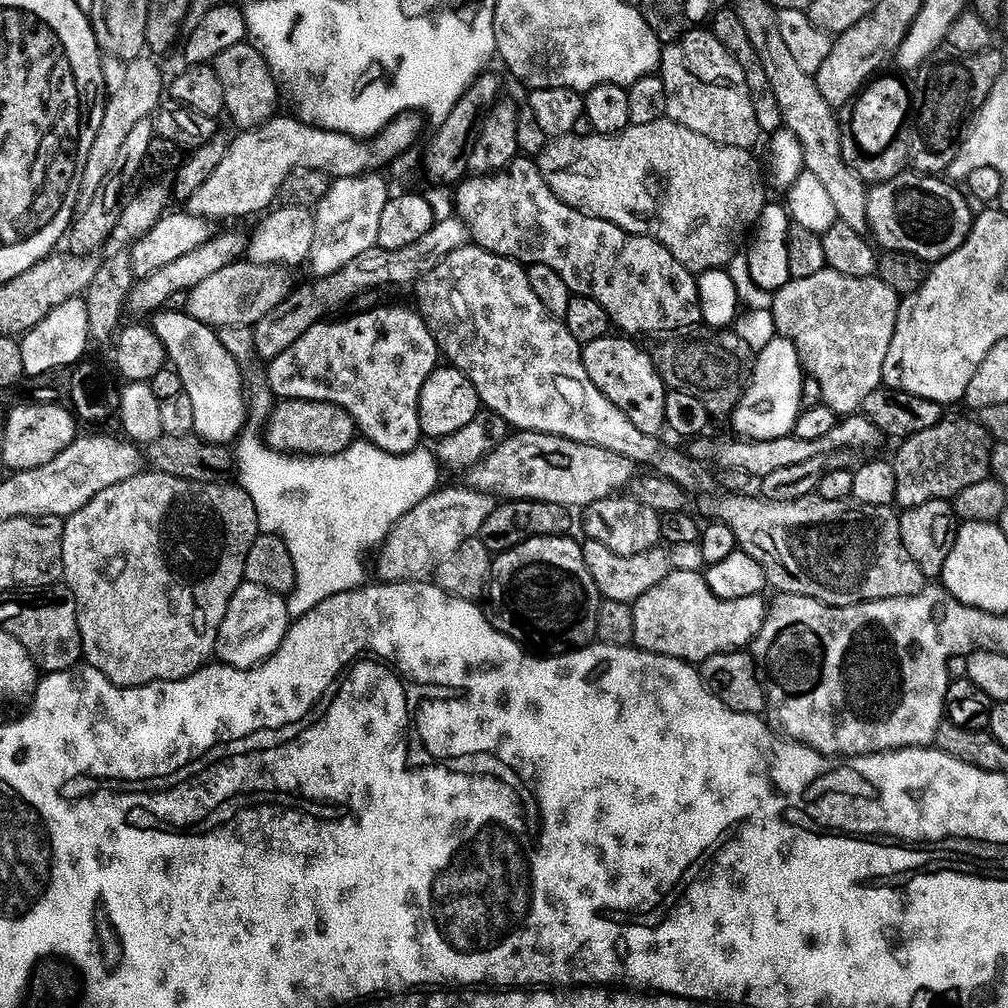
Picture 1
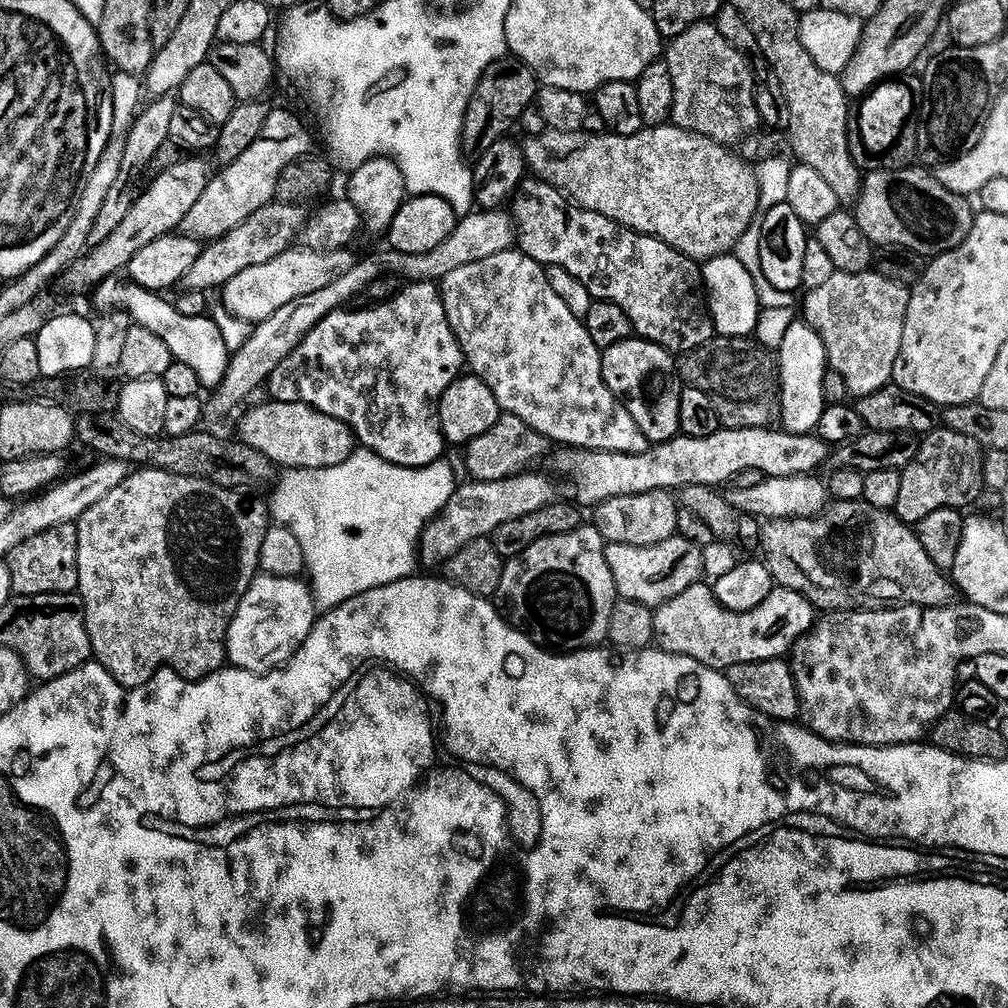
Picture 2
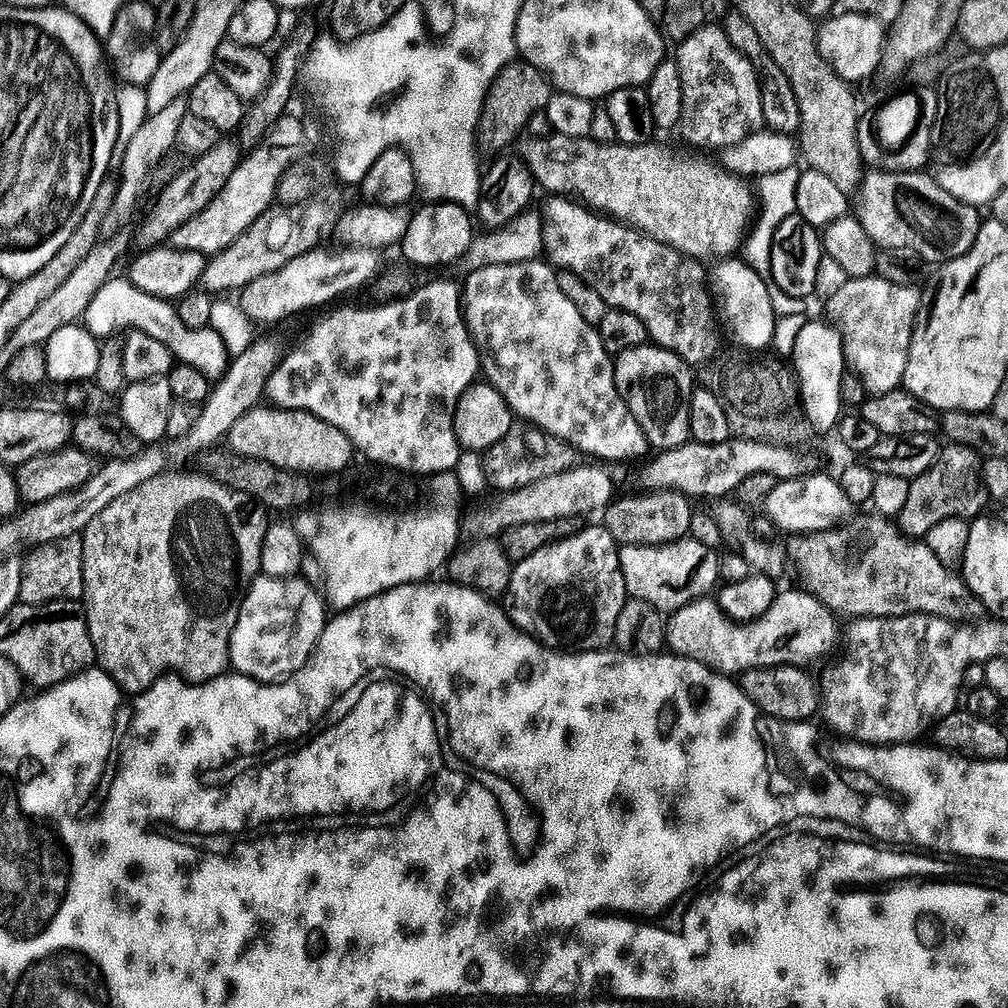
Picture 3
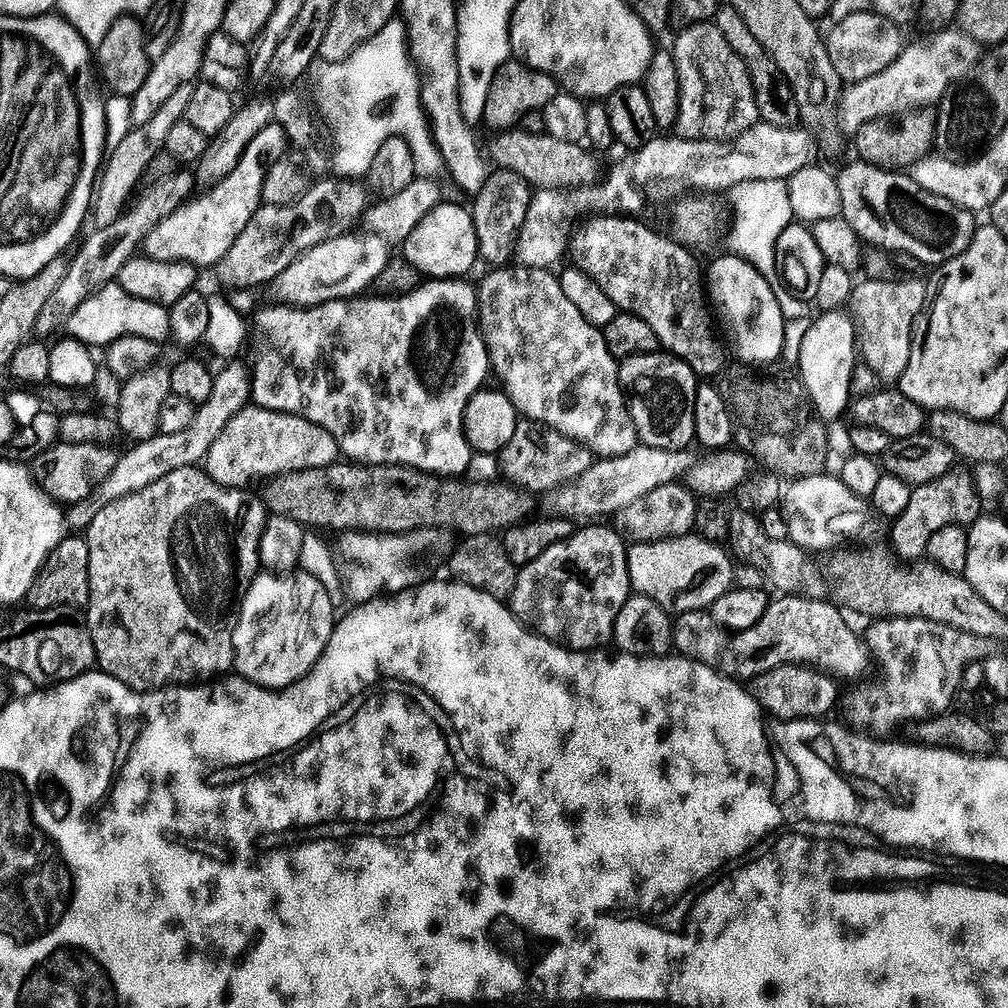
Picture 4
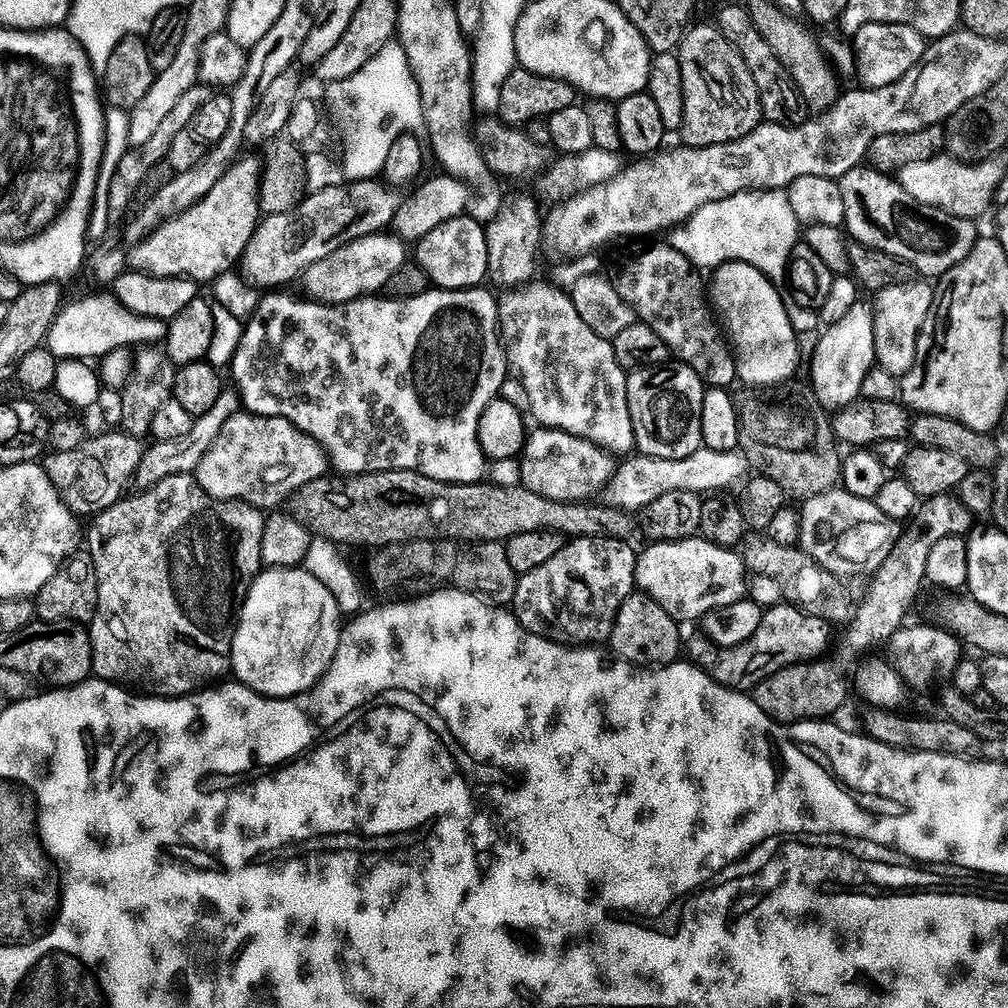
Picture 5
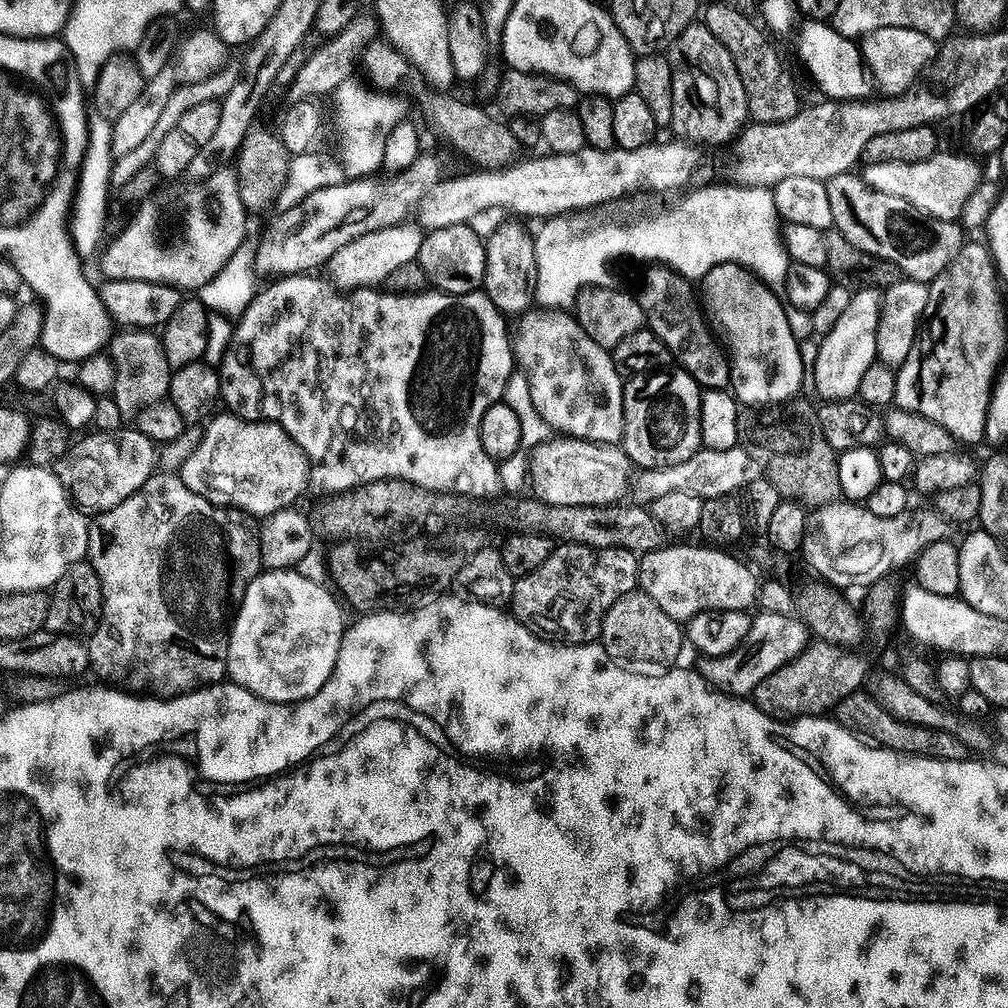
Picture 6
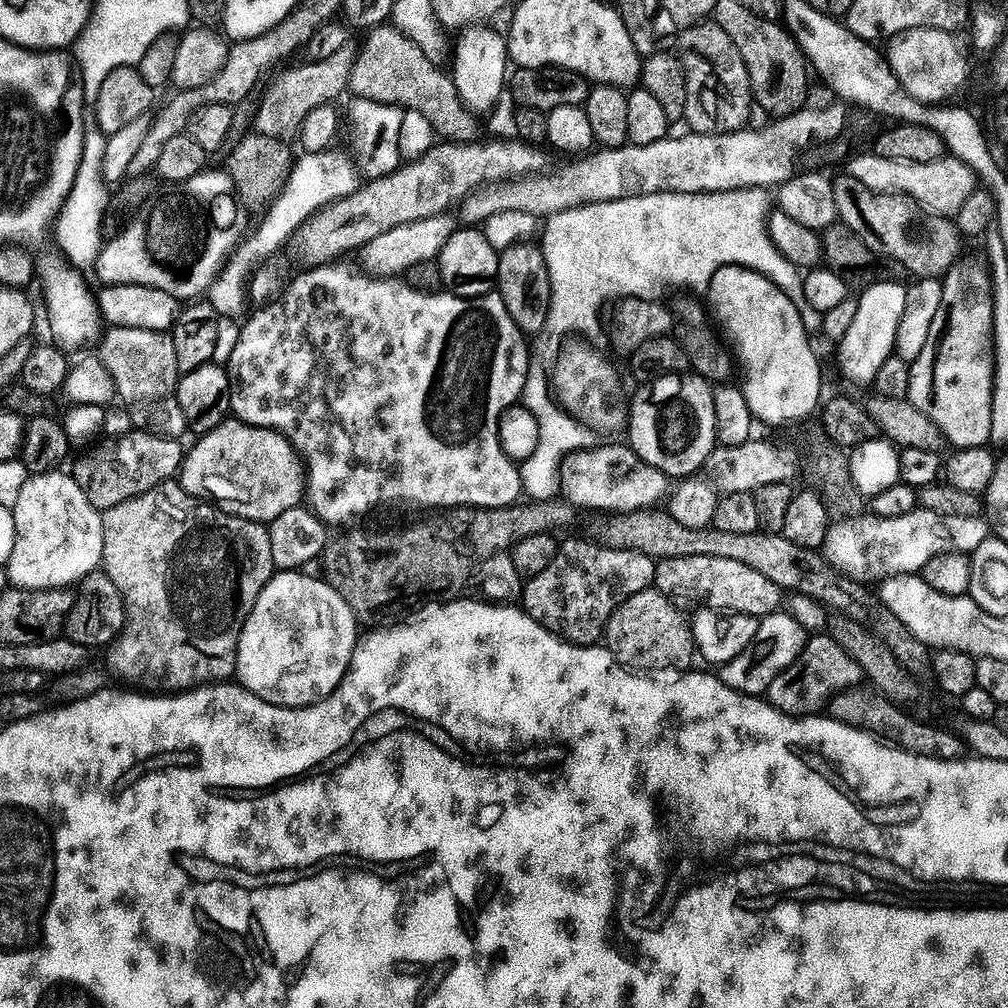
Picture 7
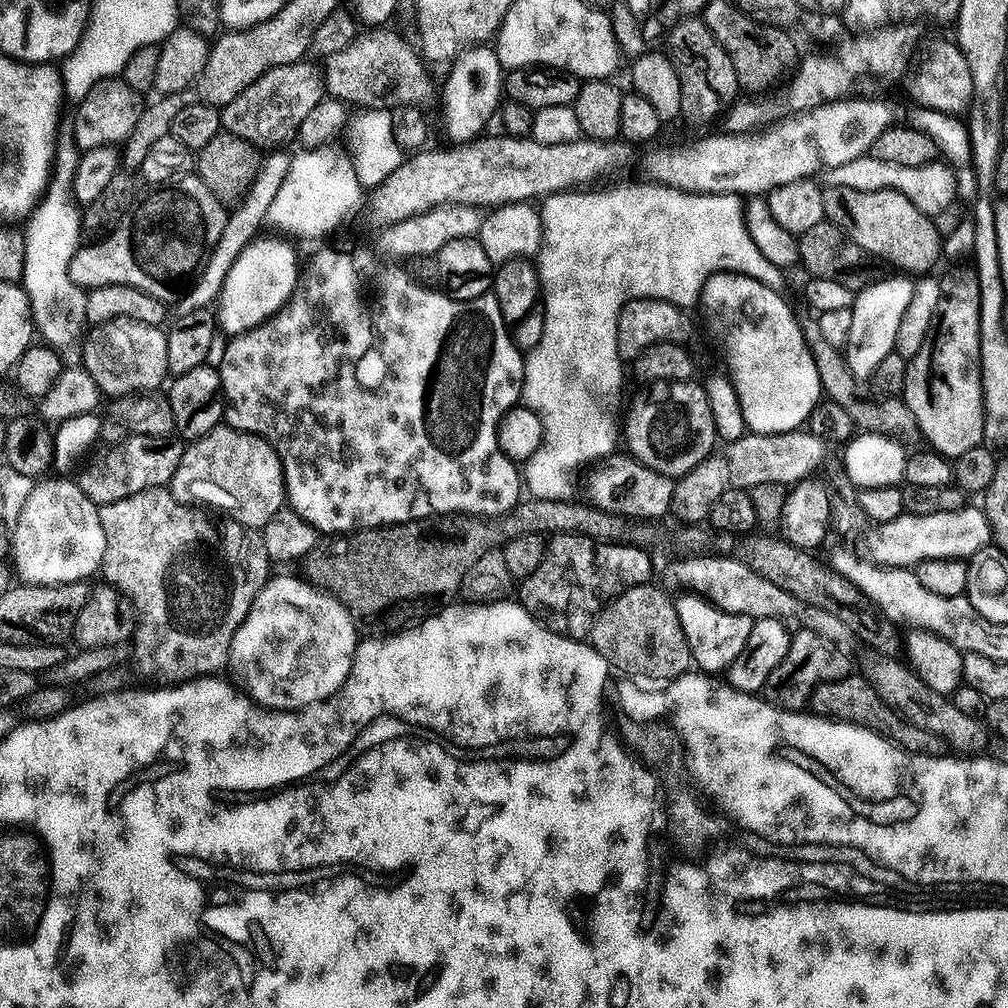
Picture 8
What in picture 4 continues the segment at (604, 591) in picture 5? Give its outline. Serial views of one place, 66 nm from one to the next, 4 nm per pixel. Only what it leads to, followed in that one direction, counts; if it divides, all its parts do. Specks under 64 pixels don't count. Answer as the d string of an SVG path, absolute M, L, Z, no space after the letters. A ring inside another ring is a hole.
M592 524L590 528L579 529L575 535L560 542L557 546L552 546L546 550L542 557L537 561L528 563L526 567L519 569L517 584L510 597L510 607L513 613L527 627L534 629L536 634L544 636L547 640L563 641L566 634L570 634L572 641L570 646L573 651L597 651L598 649L607 647L613 641L616 628L616 619L622 610L622 606L632 594L630 575L624 570L620 572L612 572L607 578L604 576L608 570L612 569L614 564L620 563L625 565L628 559L628 551L625 537L621 536L614 530L606 526L598 526L602 524ZM624 539L624 540L623 540ZM591 584L596 586L588 589ZM603 604L610 604L610 611L604 611ZM584 636L584 641L582 641Z

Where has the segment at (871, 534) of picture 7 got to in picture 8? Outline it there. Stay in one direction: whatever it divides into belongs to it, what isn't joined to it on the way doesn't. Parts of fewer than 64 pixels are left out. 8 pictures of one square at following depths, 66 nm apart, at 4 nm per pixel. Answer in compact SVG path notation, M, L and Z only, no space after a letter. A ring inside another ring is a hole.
M965 507L962 511L955 511L954 514L934 514L915 516L912 513L905 513L893 523L885 525L882 532L888 538L888 552L893 556L895 563L900 566L916 566L926 560L971 560L970 558L979 557L984 547L992 540L994 526L991 517L981 508Z

